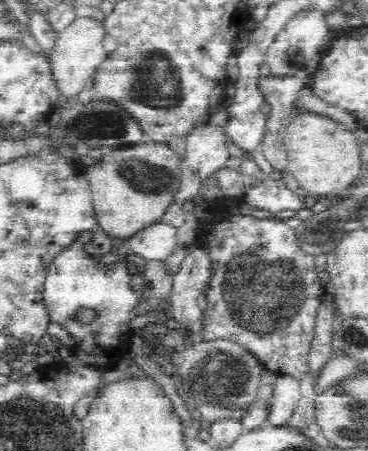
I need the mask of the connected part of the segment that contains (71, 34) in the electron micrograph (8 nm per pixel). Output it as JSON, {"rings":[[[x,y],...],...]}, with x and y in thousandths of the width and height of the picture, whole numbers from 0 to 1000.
{"rings":[[[209,35],[158,75],[149,111],[139,113],[136,146],[144,169],[168,195],[160,226],[209,213],[236,177],[253,169],[258,151],[288,133],[291,115],[280,106],[288,73],[285,47],[264,44],[253,35]]]}

